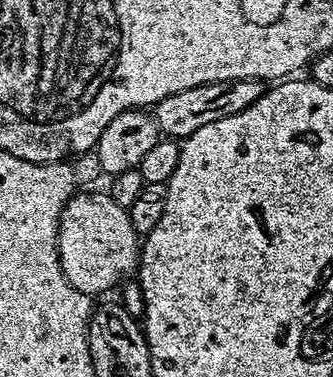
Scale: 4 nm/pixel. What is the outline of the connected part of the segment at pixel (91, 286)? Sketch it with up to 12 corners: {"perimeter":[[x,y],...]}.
{"perimeter":[[108,192],[63,207],[67,283],[90,295],[136,270],[142,242]]}

